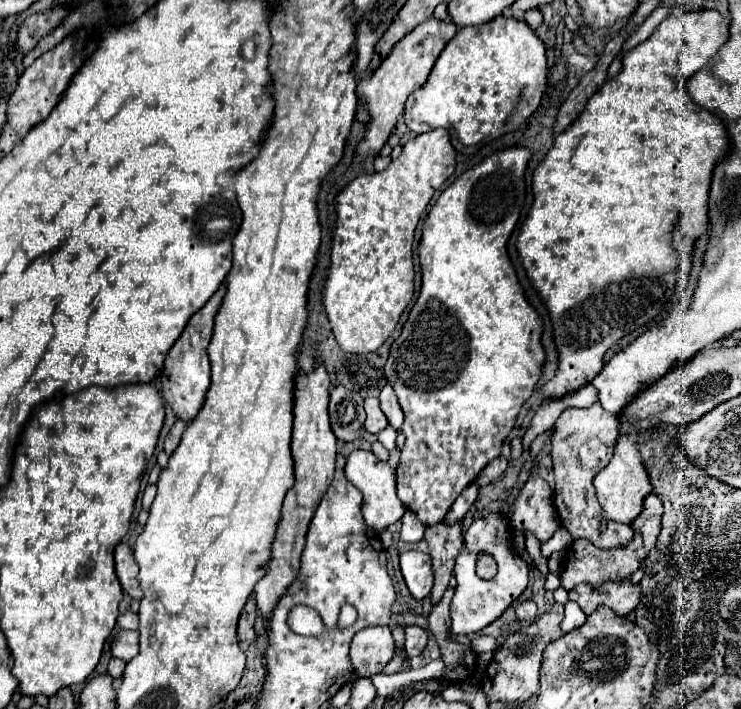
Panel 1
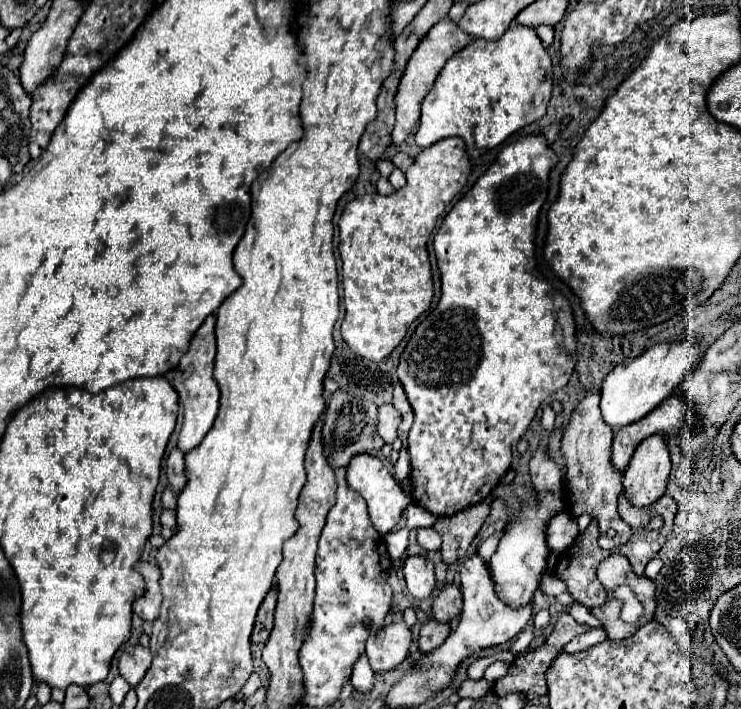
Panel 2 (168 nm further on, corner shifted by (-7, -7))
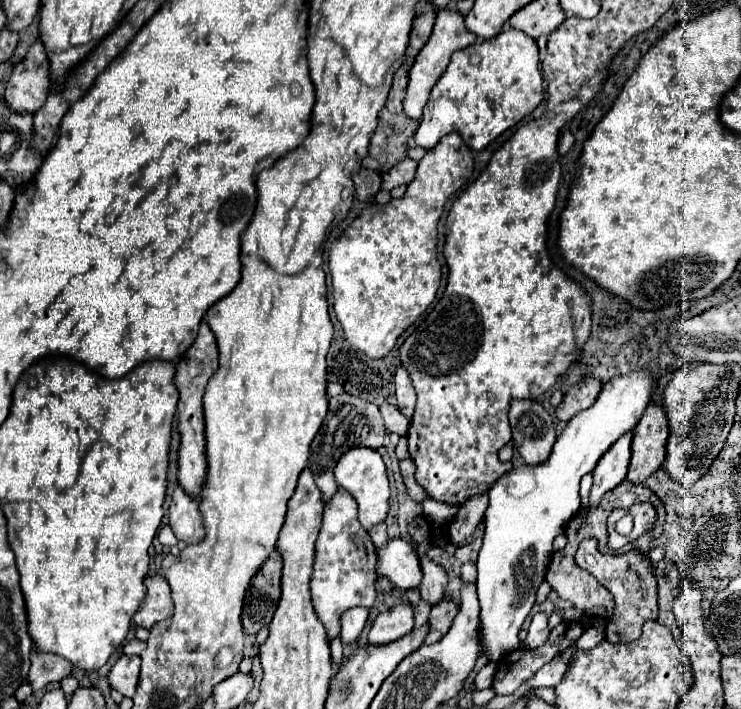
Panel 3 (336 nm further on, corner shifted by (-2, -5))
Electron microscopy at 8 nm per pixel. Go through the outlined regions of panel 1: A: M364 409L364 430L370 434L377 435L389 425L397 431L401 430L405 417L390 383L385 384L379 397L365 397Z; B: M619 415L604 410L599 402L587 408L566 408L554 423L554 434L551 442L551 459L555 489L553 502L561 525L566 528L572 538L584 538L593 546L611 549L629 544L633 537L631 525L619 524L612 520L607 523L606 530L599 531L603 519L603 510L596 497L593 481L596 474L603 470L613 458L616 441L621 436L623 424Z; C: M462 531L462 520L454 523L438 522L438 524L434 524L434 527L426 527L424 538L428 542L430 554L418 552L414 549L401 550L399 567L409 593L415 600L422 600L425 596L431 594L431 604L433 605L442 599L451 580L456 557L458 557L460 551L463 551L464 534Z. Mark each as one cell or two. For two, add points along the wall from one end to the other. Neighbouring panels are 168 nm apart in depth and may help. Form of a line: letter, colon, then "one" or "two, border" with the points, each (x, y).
A: two, border (379, 397), (380, 410), (389, 424)
B: one
C: two, border (429, 554), (433, 575), (431, 593)

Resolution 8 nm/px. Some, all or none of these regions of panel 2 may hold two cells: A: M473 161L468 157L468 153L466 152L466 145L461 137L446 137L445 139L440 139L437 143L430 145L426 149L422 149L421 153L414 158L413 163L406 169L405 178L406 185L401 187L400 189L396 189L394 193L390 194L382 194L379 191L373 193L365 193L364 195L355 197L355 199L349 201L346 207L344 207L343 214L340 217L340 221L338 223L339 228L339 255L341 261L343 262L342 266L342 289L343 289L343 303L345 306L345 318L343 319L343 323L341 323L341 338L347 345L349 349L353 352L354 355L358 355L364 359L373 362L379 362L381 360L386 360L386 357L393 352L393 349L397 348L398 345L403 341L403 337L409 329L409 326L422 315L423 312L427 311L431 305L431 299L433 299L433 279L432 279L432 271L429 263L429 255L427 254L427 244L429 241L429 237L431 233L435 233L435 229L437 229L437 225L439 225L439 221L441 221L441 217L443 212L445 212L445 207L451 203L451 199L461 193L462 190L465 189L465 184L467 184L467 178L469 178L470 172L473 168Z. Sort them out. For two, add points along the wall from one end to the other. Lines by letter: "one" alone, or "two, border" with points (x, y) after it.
A: one

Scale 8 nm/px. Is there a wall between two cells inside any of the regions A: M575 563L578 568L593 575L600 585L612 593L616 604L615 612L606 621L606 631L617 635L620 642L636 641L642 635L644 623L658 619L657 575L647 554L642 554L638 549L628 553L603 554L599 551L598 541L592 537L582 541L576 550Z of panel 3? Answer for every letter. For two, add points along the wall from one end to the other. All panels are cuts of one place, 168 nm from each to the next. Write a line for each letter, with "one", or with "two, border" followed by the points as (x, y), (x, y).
A: one

